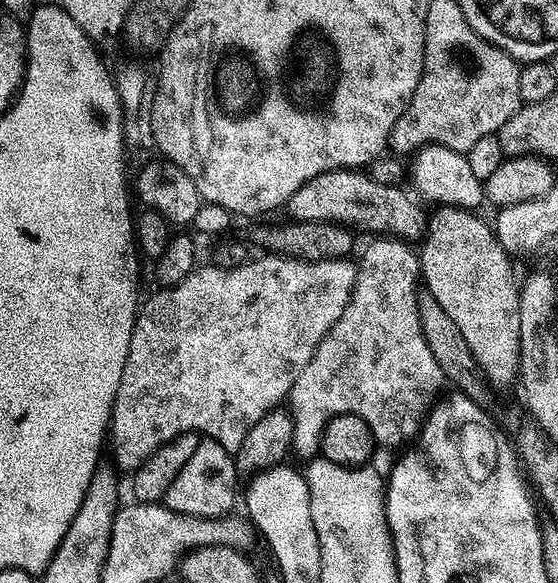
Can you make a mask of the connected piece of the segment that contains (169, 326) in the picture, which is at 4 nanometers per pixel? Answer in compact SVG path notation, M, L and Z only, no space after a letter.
M260 254L260 257L249 259L248 263L237 268L218 268L196 266L188 276L172 287L161 287L148 301L139 305L136 321L131 328L130 350L126 354L126 366L122 370L122 382L118 386L116 401L112 407L112 422L110 425L110 452L116 455L115 463L121 469L135 470L154 450L180 435L182 432L203 434L207 439L216 440L222 447L235 454L238 446L246 439L246 434L258 418L274 408L281 407L288 399L288 391L294 386L298 374L314 358L314 350L322 342L322 338L342 318L342 310L346 310L348 299L352 297L352 287L356 281L357 265L351 264L351 259L342 260L289 260L287 256Z

